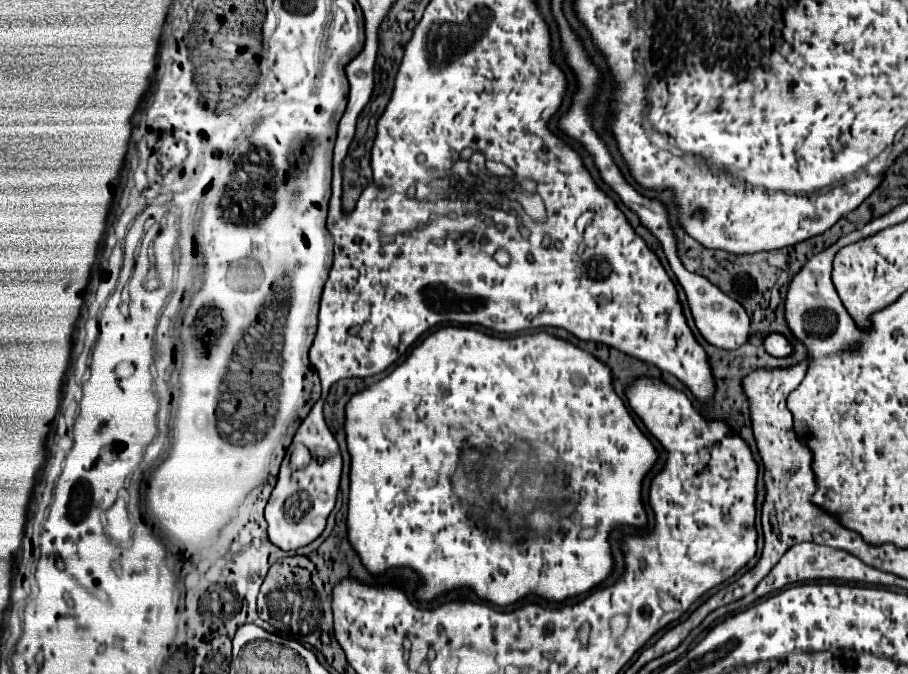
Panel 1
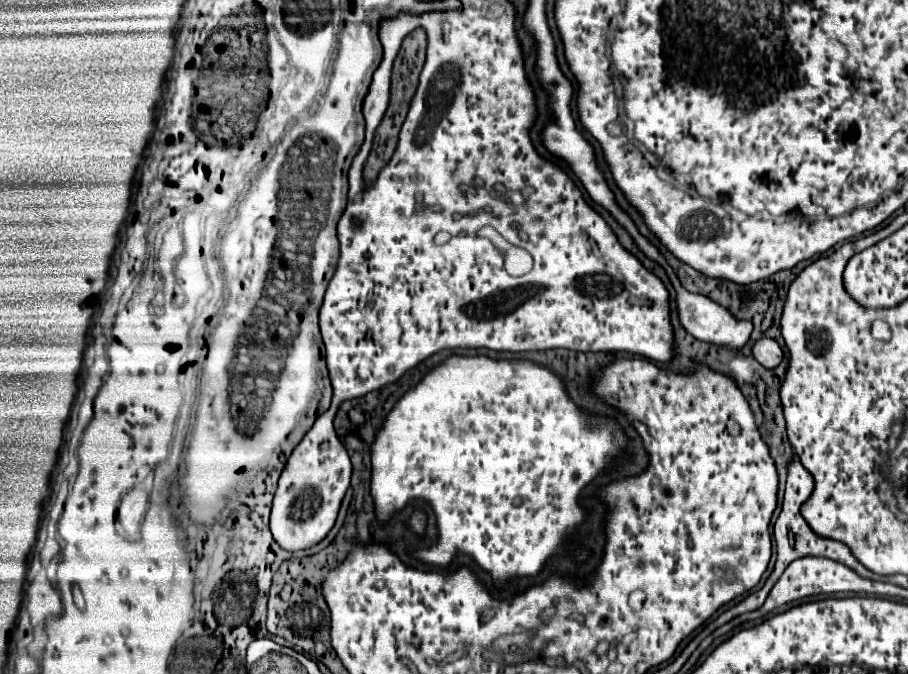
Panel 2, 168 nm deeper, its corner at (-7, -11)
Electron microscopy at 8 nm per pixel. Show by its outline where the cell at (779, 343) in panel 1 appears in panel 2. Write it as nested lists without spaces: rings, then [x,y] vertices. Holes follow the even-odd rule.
[[[766,337],[754,343],[752,353],[754,353],[754,359],[768,369],[778,367],[784,359],[784,351],[780,349],[780,345],[774,339],[766,339]]]

